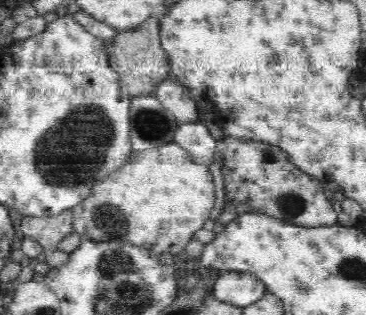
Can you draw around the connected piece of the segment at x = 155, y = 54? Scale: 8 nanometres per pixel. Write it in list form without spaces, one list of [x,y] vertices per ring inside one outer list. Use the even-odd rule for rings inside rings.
[[[149,18],[137,29],[120,31],[115,40],[106,46],[112,67],[125,72],[125,80],[120,80],[120,90],[131,98],[153,95],[159,86],[173,79],[169,55],[161,42],[160,29],[161,20]],[[135,42],[141,42],[141,48],[135,50]]]

